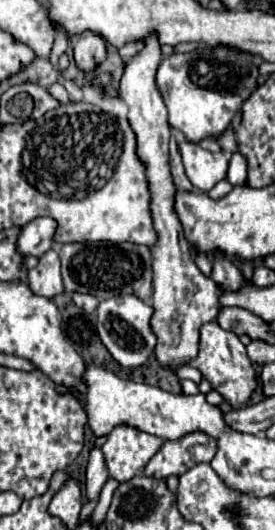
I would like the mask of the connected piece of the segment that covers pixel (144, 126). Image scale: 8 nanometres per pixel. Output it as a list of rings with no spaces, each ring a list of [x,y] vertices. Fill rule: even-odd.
[[[148,35],[144,39],[144,47],[126,63],[124,75],[120,79],[120,97],[128,105],[128,121],[138,139],[138,155],[146,163],[148,183],[152,191],[152,217],[154,229],[158,233],[158,243],[154,247],[154,317],[152,329],[156,331],[158,345],[156,345],[156,359],[164,365],[174,369],[176,365],[184,365],[196,357],[198,351],[198,331],[204,323],[216,321],[222,303],[220,295],[222,289],[210,279],[200,273],[194,265],[190,245],[182,235],[180,221],[176,219],[172,199],[176,187],[170,177],[168,167],[168,139],[170,139],[170,125],[168,125],[168,111],[164,99],[156,85],[156,71],[162,61],[162,45],[158,35]],[[174,321],[180,327],[180,335],[174,335]]]

